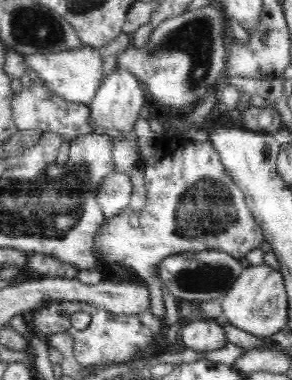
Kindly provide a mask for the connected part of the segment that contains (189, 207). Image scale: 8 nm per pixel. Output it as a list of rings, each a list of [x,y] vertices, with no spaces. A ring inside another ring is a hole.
[[[166,135],[157,140],[157,154],[148,161],[142,161],[145,170],[146,206],[141,213],[135,213],[129,206],[110,219],[104,219],[93,236],[93,255],[101,262],[121,263],[132,267],[140,282],[148,285],[150,292],[150,311],[164,321],[165,303],[159,285],[159,266],[163,258],[182,252],[197,250],[222,250],[237,260],[245,261],[247,252],[261,248],[263,231],[257,225],[253,214],[246,205],[246,196],[228,175],[219,153],[211,141],[185,140],[179,135]]]

